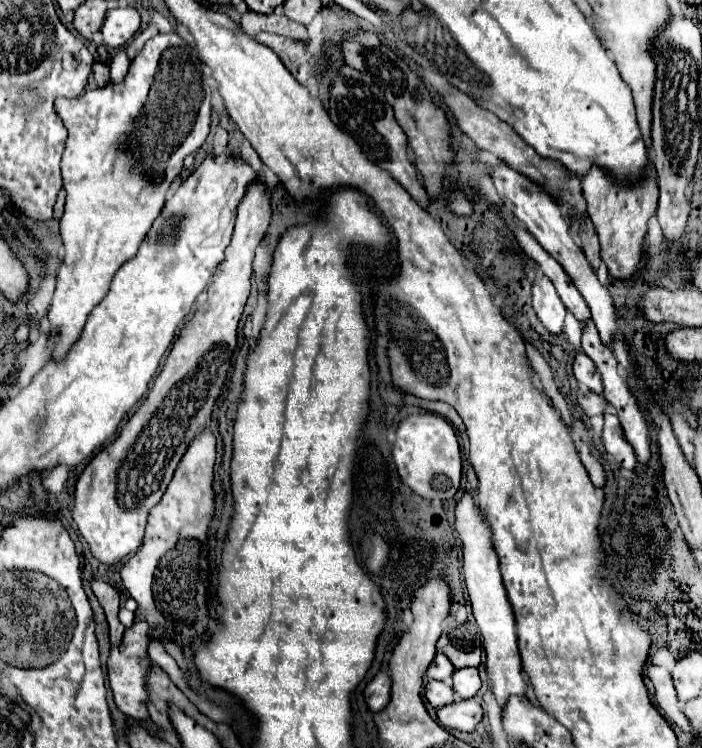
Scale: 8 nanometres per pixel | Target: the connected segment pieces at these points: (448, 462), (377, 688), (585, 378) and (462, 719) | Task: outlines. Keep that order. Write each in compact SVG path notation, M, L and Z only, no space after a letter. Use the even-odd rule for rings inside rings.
M422 412L422 414L406 416L396 430L392 460L398 468L402 484L412 488L422 498L450 500L458 492L460 478L462 478L460 446L450 422L438 414ZM420 470L424 470L424 482L420 482Z
M378 672L374 680L366 686L364 700L372 712L380 712L382 708L386 708L390 700L390 686L392 686L392 680L388 672Z
M578 352L578 354L574 356L572 372L574 372L574 378L576 378L582 386L586 386L590 392L602 394L602 380L600 380L600 374L596 372L596 366L592 364L592 360L590 360L584 352Z
M476 698L456 700L438 710L438 720L448 730L472 732L476 724L482 720L482 706L478 704Z

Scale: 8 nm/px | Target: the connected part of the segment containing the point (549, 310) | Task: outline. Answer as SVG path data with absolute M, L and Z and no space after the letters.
M542 276L538 282L532 284L532 306L546 330L550 330L552 334L562 332L566 308L548 276Z

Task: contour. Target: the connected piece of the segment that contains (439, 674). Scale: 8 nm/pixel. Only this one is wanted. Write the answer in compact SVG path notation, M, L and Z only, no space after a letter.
M438 652L436 658L432 660L430 668L428 668L428 678L434 678L434 680L450 680L452 674L454 674L452 662L444 654Z

